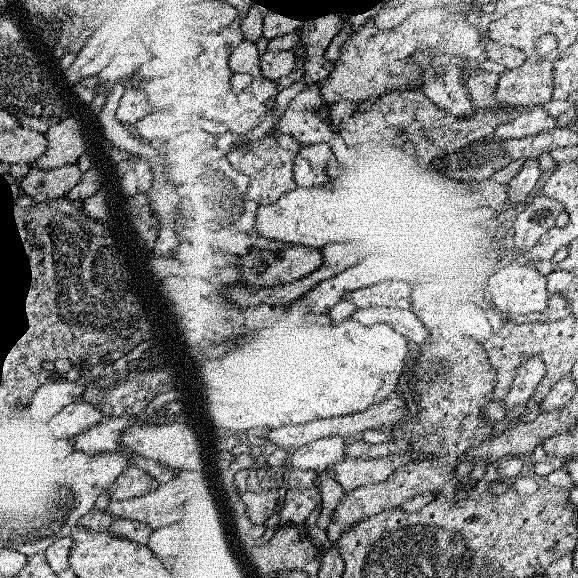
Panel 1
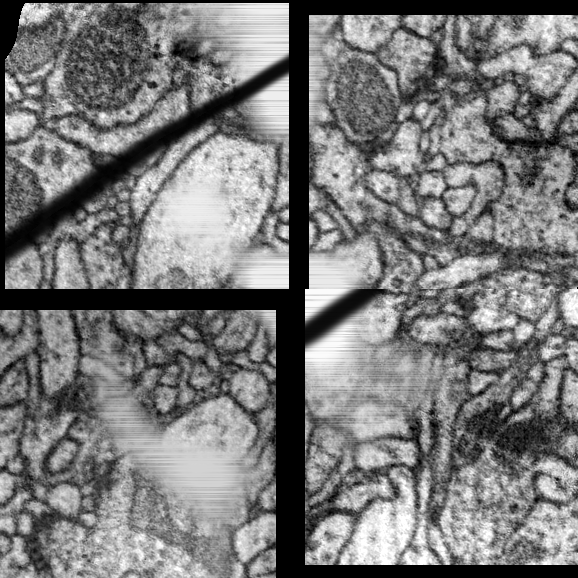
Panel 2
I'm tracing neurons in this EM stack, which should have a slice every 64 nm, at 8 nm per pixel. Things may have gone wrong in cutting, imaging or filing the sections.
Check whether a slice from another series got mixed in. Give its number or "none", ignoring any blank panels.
none

